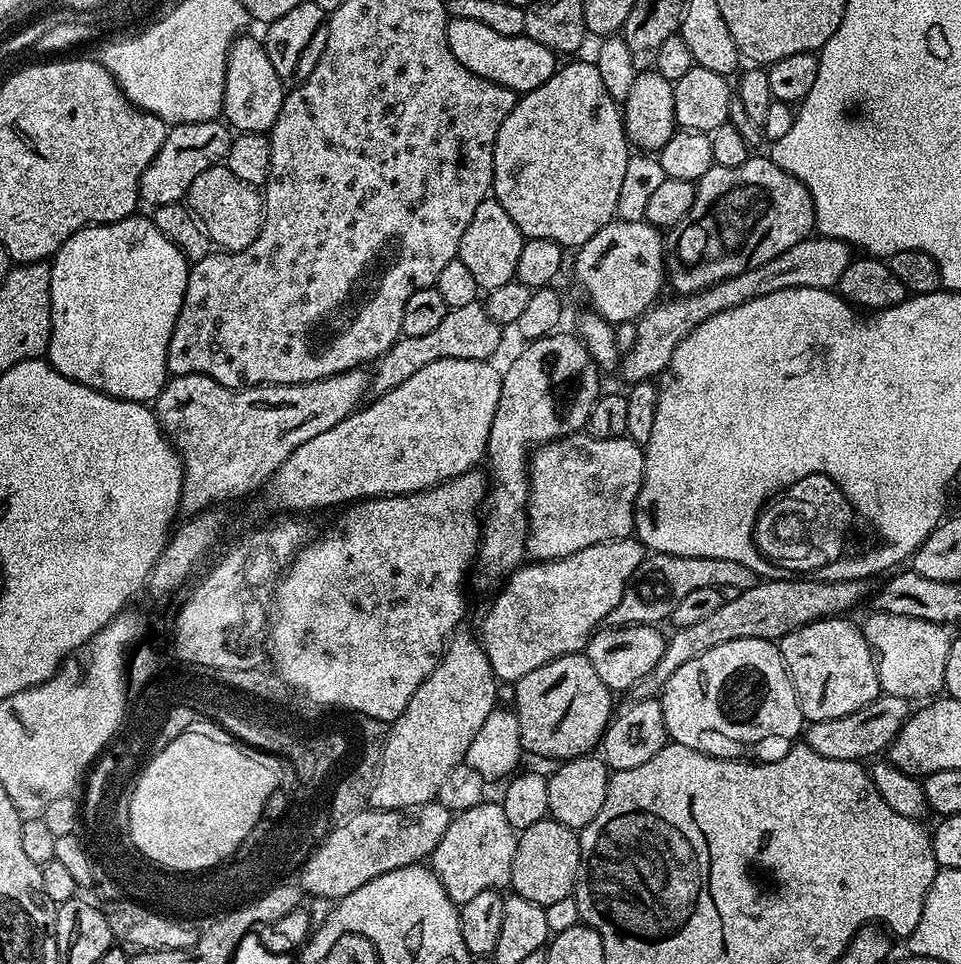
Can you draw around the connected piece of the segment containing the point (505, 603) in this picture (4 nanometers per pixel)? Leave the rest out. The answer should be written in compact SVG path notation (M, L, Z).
M625 538L586 546L560 560L528 562L516 569L496 592L484 625L478 629L479 643L497 681L515 682L560 656L583 653L592 633L618 606L645 555L639 540Z

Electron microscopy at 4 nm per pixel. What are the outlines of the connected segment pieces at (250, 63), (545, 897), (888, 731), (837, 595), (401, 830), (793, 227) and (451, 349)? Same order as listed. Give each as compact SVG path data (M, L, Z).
M248 35L237 36L232 42L232 49L228 52L222 116L237 133L268 134L271 133L274 122L278 118L278 110L282 110L286 85L280 81L278 74L274 74L274 66L270 66L270 58L266 58L263 43L257 37L255 40Z
M545 818L523 829L516 840L510 883L515 895L530 898L530 902L538 902L544 908L550 906L550 902L573 895L580 869L580 838L573 829L562 826L554 819Z
M881 694L874 702L854 710L850 714L842 714L842 718L826 718L813 720L807 725L806 743L810 750L822 754L822 758L838 758L839 760L867 761L867 756L876 756L885 751L892 739L902 730L910 715L909 701Z
M807 578L761 579L759 584L750 586L750 590L742 590L738 594L738 598L725 600L722 606L718 606L718 611L708 616L703 622L698 622L695 626L675 629L671 633L673 636L669 635L667 637L662 658L658 658L658 666L654 666L654 670L650 670L650 674L646 674L646 678L639 680L630 689L631 699L651 700L657 694L663 693L664 683L674 674L674 670L679 670L681 666L686 666L686 662L706 654L706 650L714 650L714 646L722 646L722 642L734 642L738 638L762 638L763 640L779 642L786 634L790 634L815 620L843 617L848 614L851 608L862 603L864 599L865 603L869 596L868 584L864 580L835 580L835 578L827 580L810 580Z
M435 802L410 806L402 810L372 808L354 814L350 818L339 821L335 825L336 829L324 841L320 840L315 845L314 851L304 860L300 868L302 870L300 880L298 879L299 887L309 897L321 896L337 901L346 894L354 894L354 890L358 890L358 886L366 886L366 882L370 882L382 874L388 874L390 870L398 870L402 866L427 861L435 847L438 846L439 840L446 834L447 827L450 826L453 817L453 813L449 812L446 806Z
M749 155L742 166L718 166L713 164L702 178L695 181L696 197L694 206L679 225L676 249L671 249L666 260L666 280L673 293L689 296L692 292L705 292L710 286L742 274L747 268L762 266L770 258L778 258L784 250L790 250L798 242L813 235L816 227L816 207L812 205L810 190L798 178L782 170L767 155Z
M477 302L461 308L450 308L446 318L431 334L422 334L422 338L404 336L392 345L389 352L385 352L375 361L376 376L371 377L370 388L373 393L379 394L394 390L394 386L402 386L410 374L418 374L422 366L430 366L430 362L438 362L446 358L459 360L486 360L491 361L492 355L500 348L500 332L502 326L490 318L483 303Z

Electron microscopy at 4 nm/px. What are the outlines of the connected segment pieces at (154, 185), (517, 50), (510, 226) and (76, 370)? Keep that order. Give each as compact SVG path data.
M219 119L171 125L166 142L162 142L162 150L154 154L140 179L141 201L148 206L181 203L188 195L190 182L194 182L202 170L212 168L227 157L232 137L229 125Z
M470 18L449 19L448 41L450 50L454 50L454 58L458 58L466 70L506 86L517 94L542 86L542 82L549 80L558 67L557 53L551 52L546 46L534 42L526 35L497 34L490 30L490 26L482 26L482 22L470 22Z
M494 198L478 202L478 210L474 210L474 218L466 225L462 233L462 242L458 259L462 266L467 266L474 282L485 293L493 292L498 286L506 286L506 282L516 280L518 270L518 257L522 255L522 246L525 236L520 233L514 218L506 214L506 210Z
M133 214L113 224L93 224L90 228L83 228L80 232L73 234L56 251L55 256L51 257L50 298L52 299L52 333L50 334L46 359L54 370L58 370L58 374L62 374L82 386L90 386L102 394L113 396L119 400L133 400L143 404L155 401L170 379L168 347L170 346L170 338L174 334L174 326L178 322L178 314L182 310L190 261L180 253L178 246L174 246L174 242L170 242L170 238L166 238L166 234L162 234L162 230L158 230L158 226L154 226L151 218L147 215L140 215Z

